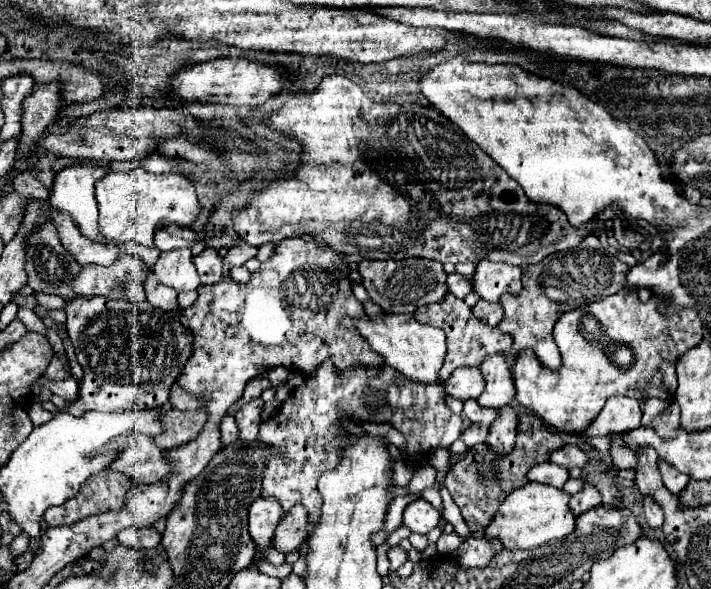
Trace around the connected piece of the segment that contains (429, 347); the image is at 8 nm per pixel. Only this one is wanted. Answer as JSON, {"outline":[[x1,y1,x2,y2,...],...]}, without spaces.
{"outline":[[382,314,378,318,358,320,360,334,366,338,370,348,384,358,384,364,398,370,412,382,420,384,440,384,438,372,446,356,446,336,440,328,418,324,414,316,408,314]]}

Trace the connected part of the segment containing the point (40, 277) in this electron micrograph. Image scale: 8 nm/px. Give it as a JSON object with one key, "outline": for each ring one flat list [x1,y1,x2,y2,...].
{"outline":[[46,220,30,238,28,238,28,262,26,262,26,272,28,272,28,286,34,292,42,294,56,294,62,296,64,300,74,300,78,294,72,288,74,278,82,272,82,264,76,264,76,258,62,246,60,236,56,232,56,226,52,220]]}

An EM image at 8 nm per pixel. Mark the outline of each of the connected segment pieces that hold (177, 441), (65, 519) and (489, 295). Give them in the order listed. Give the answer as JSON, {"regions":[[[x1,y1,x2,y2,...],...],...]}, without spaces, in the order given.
{"regions":[[[174,408,174,412,168,410,164,416,164,432,162,432,162,436,156,436,154,442,162,450,166,450,166,448,172,450,172,448,184,446,204,430,206,422,208,422,206,410,194,410,194,412,182,412,176,408]],[[104,470,90,476,80,492,66,500,62,506,52,506,44,512,48,526,66,526,92,514,108,510,120,510,126,502,126,492,132,488,132,480,116,470]],[[482,260,474,272,474,290,482,300,498,302,504,292,520,294,522,288,522,268,510,266,504,262,488,262]]]}

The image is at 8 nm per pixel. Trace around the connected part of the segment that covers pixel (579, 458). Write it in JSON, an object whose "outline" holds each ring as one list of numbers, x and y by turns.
{"outline":[[568,442,568,444,564,444,560,450,556,450,556,452,550,456,550,462,558,464,558,466,562,466,562,468,566,468,566,470,570,470,570,468,574,468,574,466,582,468,582,466,588,464,588,454,586,454,580,446]]}

